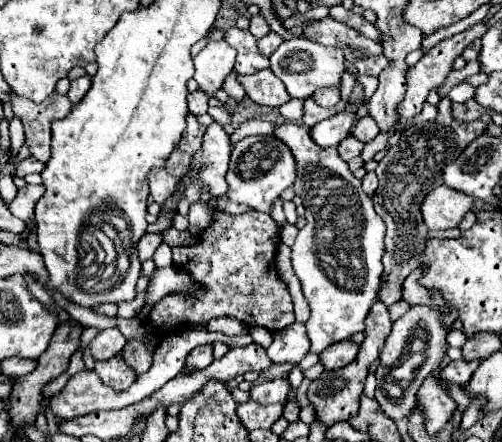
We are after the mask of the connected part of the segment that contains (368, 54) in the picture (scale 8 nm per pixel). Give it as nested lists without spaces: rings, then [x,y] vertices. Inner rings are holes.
[[[332,17],[314,21],[312,25],[306,27],[304,35],[322,45],[340,47],[344,51],[346,61],[356,65],[360,75],[378,77],[378,73],[388,67],[388,59],[384,57],[380,43],[370,41],[368,37],[334,21]]]

